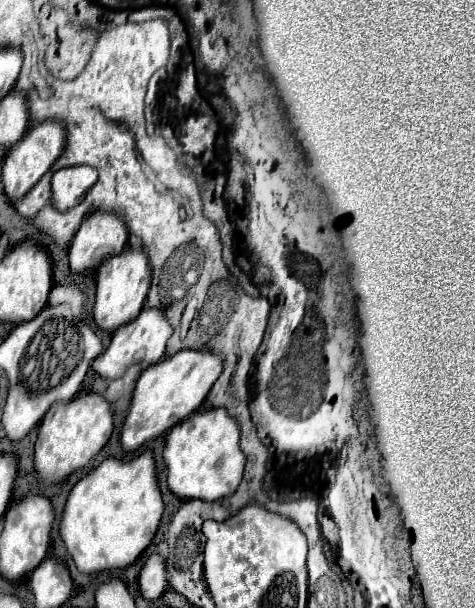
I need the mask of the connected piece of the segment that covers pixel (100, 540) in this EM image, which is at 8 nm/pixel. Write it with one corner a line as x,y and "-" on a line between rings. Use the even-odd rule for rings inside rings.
149,450
123,462
103,460
95,470
83,476
69,492
59,534
75,566
83,574
127,568
151,544
163,514
163,500
155,478
155,462

